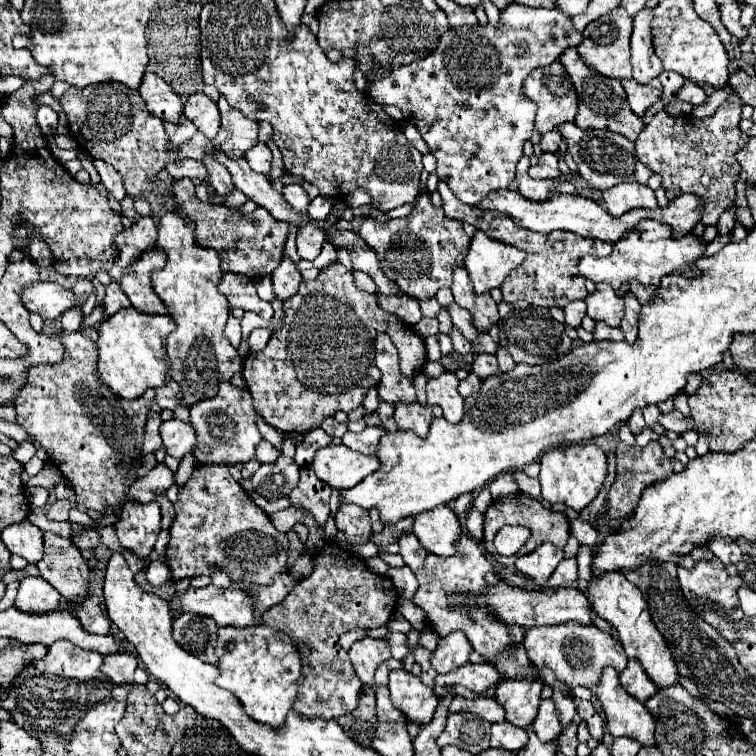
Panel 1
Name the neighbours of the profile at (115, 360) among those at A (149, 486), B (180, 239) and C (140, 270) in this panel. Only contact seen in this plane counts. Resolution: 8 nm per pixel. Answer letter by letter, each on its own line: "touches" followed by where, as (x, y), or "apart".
A: apart
B: touches (166, 342)
C: touches (148, 314)

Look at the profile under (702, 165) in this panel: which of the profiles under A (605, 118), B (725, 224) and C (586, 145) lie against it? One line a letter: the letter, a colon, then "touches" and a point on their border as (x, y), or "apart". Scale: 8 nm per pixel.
A: touches (638, 134)
B: touches (724, 212)
C: touches (640, 160)

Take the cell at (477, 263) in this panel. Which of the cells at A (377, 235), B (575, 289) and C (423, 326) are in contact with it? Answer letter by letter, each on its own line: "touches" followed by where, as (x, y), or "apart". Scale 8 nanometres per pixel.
A: touches (467, 251)
B: touches (510, 245)
C: apart

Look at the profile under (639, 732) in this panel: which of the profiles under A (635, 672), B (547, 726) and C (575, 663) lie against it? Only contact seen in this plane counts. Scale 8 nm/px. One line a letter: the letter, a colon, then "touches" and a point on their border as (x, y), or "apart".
A: touches (628, 691)
B: apart
C: touches (602, 672)

